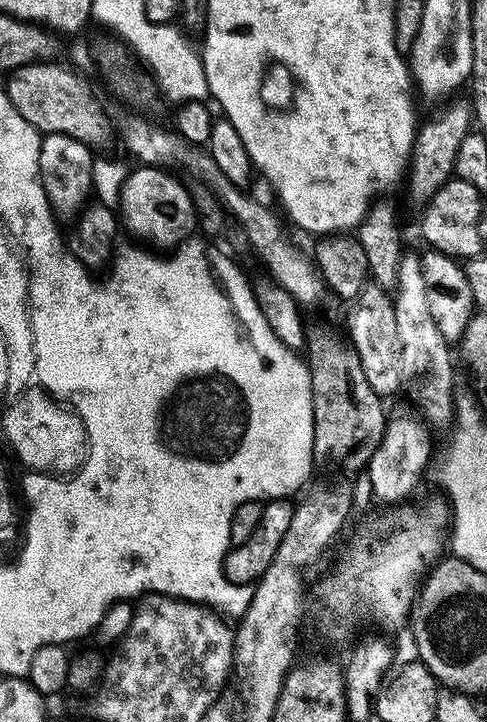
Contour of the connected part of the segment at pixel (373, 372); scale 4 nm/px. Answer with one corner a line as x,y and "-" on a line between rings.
372,282
365,285
362,291
356,295
356,299
351,301
350,308
352,308
352,313
348,316
346,336
362,362
362,374
366,374
366,380
376,394
381,398
389,398
388,396
403,387
401,382
402,346
399,341
398,322
395,321
393,297
378,284

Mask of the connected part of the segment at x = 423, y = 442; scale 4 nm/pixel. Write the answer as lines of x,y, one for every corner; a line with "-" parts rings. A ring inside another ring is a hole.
400,414
385,423
383,440
371,456
366,473
375,496
384,504
401,503
420,480
420,474
427,466
432,454
428,440
427,425
423,419

